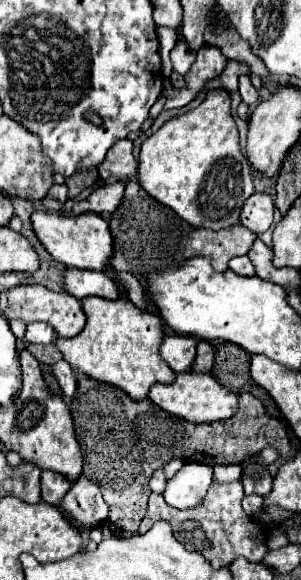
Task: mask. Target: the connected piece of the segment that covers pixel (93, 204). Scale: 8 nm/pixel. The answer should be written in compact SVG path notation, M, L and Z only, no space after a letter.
M111 183L111 185L105 185L105 187L99 187L95 189L87 199L81 199L73 205L73 209L77 209L77 215L79 213L111 213L115 211L115 207L119 205L119 201L123 199L123 189L125 185L123 183Z

